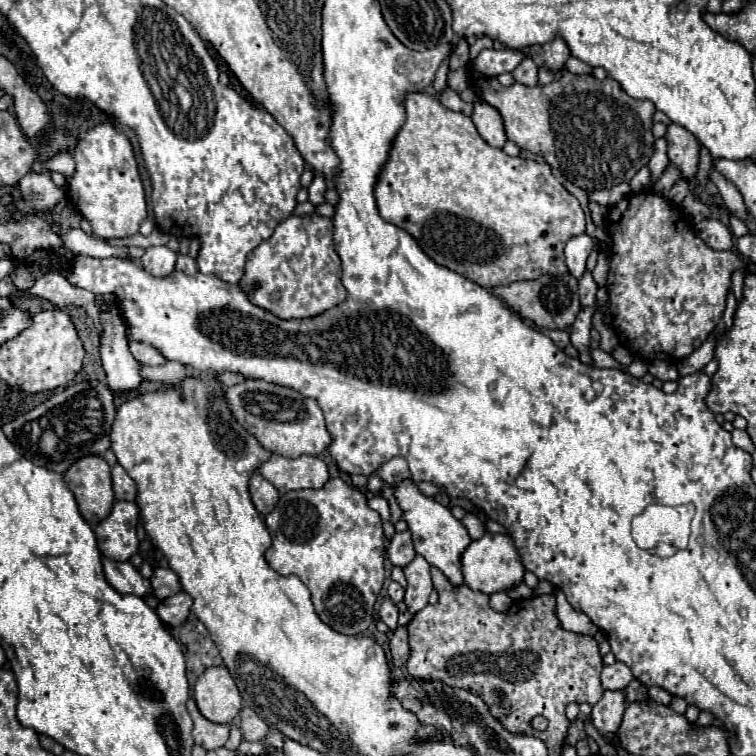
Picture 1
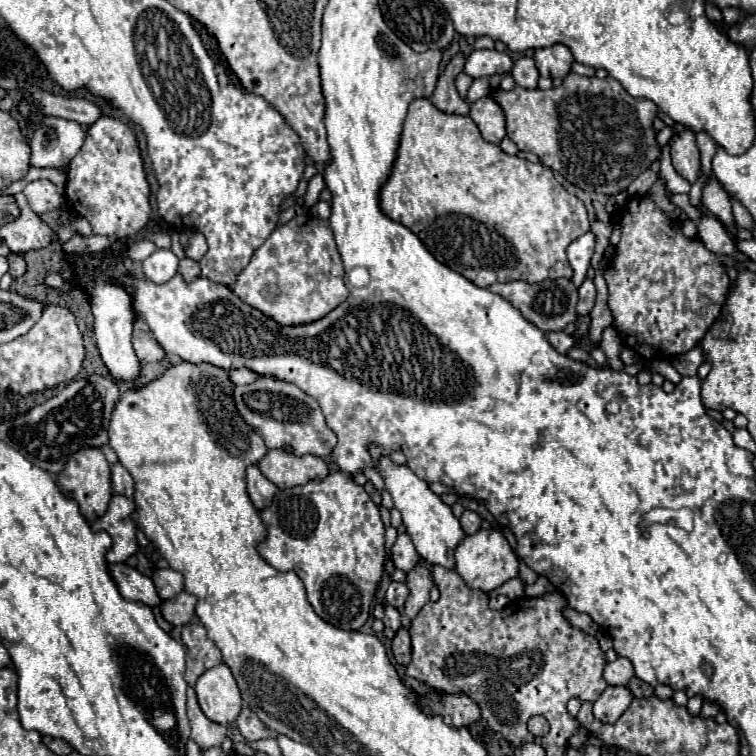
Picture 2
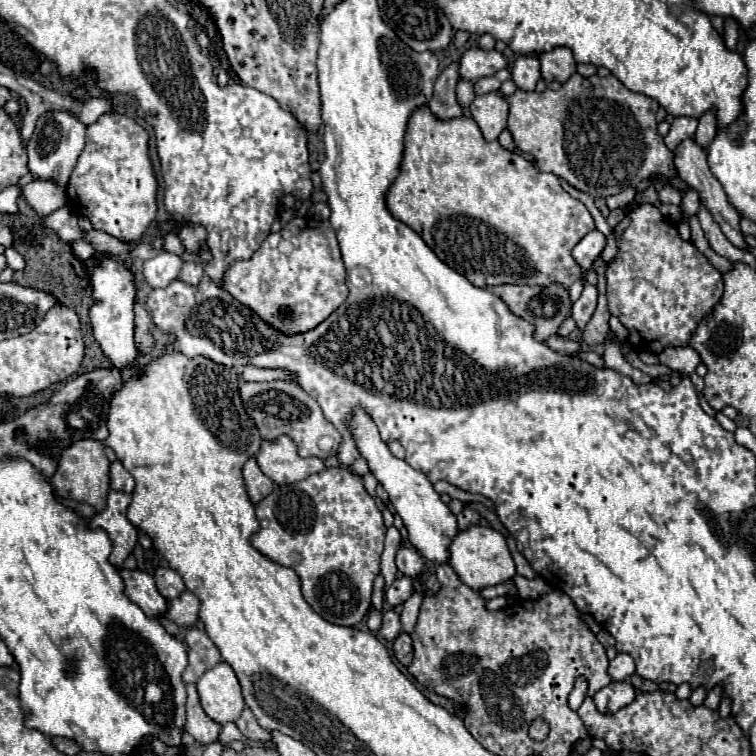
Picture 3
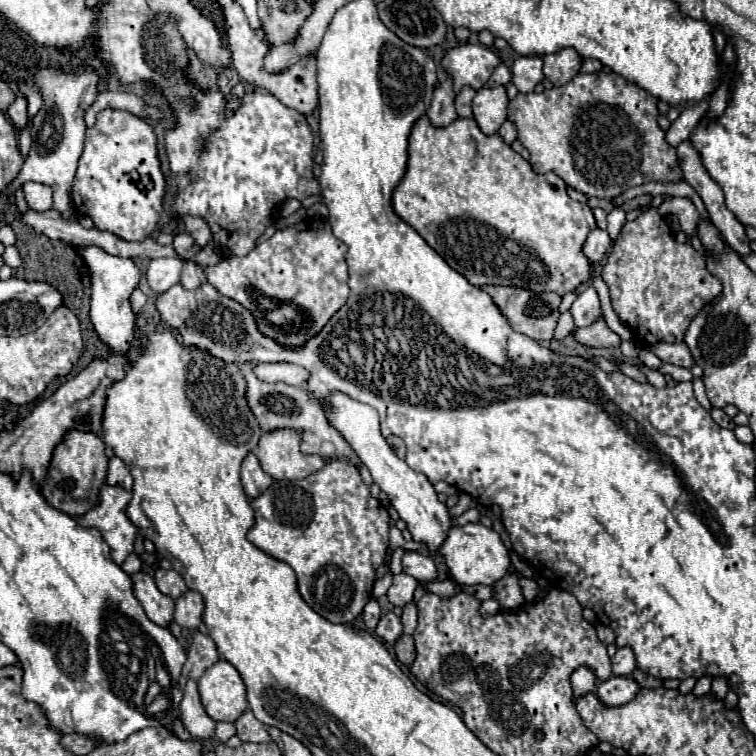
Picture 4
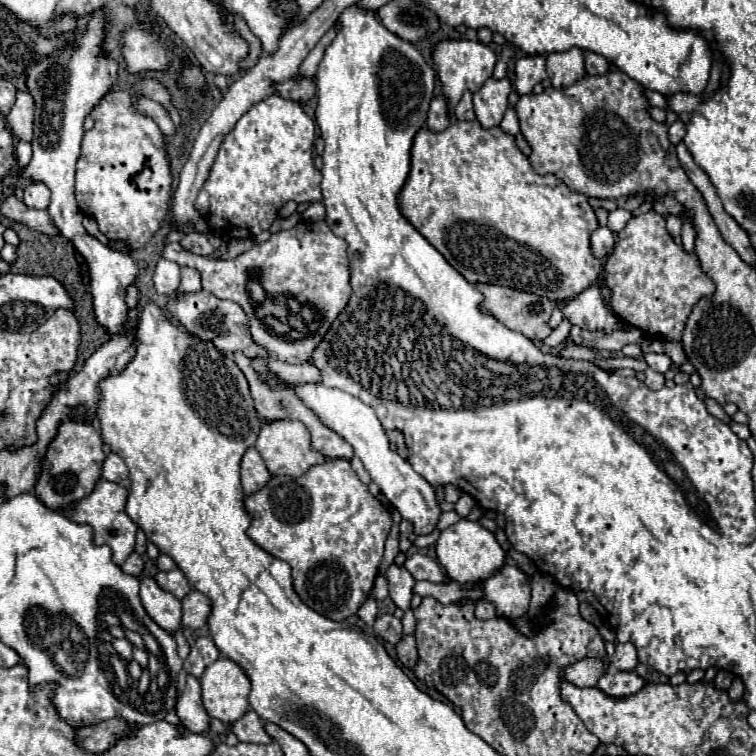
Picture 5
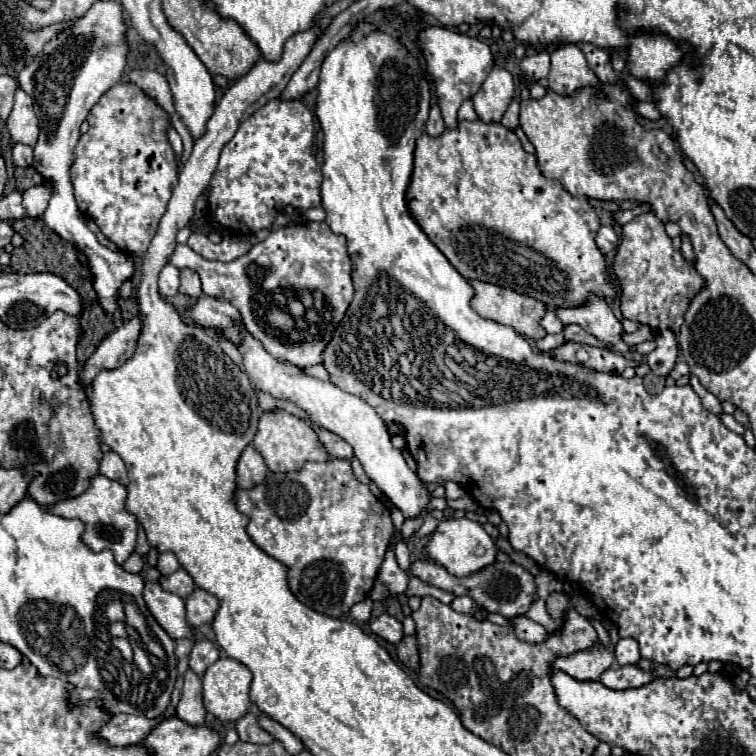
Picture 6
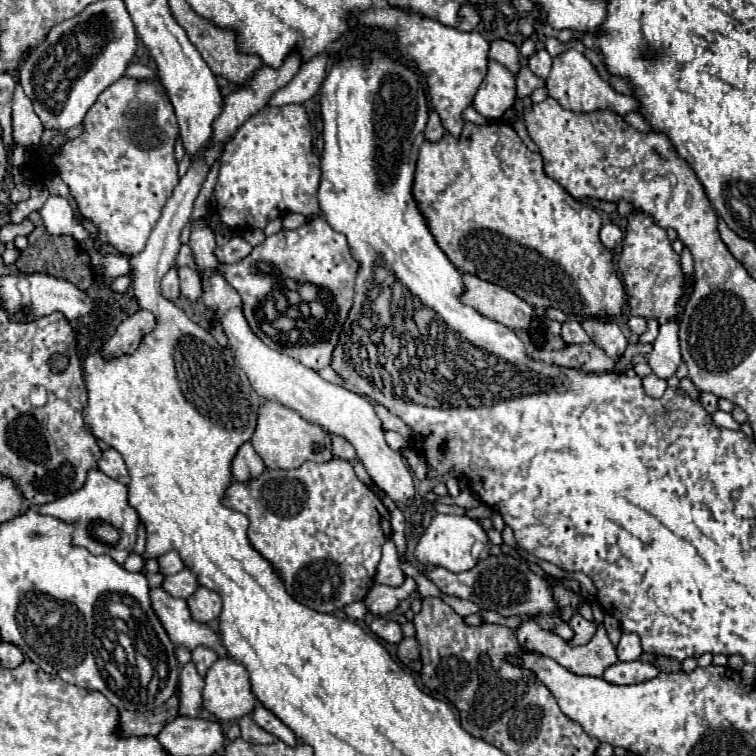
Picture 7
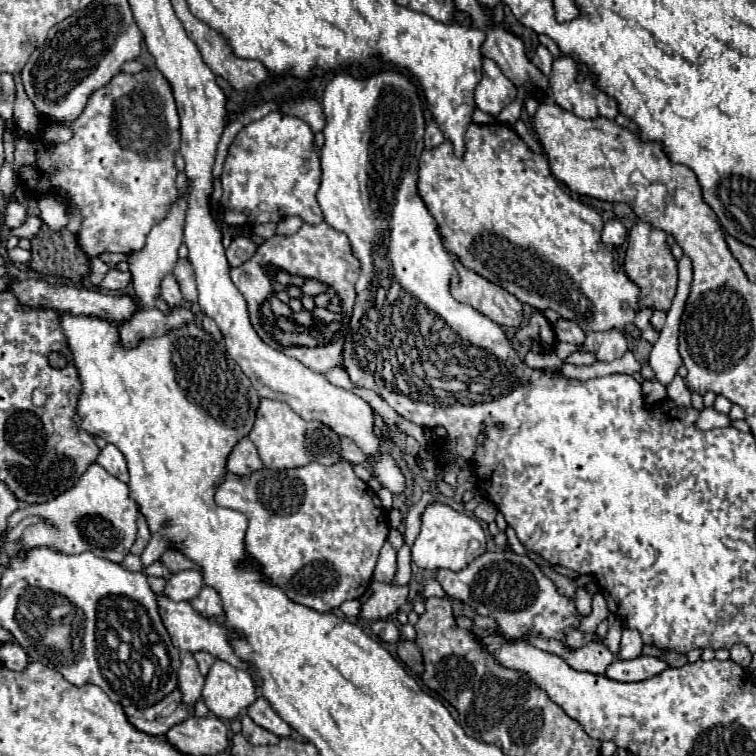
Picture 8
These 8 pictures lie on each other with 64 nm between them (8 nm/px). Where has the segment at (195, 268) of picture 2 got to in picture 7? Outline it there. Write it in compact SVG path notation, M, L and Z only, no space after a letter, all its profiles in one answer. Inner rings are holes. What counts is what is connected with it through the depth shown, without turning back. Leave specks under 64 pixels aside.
M178 268L180 276L180 294L188 300L198 300L202 296L202 280L196 270L190 268Z

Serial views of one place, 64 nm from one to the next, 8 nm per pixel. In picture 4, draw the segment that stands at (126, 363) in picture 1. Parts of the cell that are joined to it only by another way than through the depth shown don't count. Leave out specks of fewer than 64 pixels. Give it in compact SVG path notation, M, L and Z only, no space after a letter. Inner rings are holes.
M96 246L84 248L84 260L90 270L92 282L92 304L90 304L90 320L100 336L100 340L108 346L112 354L126 356L134 342L134 312L130 306L130 296L138 286L140 270L130 258L110 256Z

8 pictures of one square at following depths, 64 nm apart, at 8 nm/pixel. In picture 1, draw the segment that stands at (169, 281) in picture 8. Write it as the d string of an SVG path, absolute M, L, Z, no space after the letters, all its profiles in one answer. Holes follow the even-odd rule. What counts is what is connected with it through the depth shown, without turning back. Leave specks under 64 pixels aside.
M150 246L144 250L144 256L140 260L152 276L166 276L174 270L176 252L172 252L168 246Z

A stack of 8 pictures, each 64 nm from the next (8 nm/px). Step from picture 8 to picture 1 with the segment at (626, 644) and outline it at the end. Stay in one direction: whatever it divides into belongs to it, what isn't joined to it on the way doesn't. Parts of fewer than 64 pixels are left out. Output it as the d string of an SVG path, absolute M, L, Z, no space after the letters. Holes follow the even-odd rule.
M614 662L612 666L604 666L600 674L600 682L604 690L624 690L634 676L630 674L630 668L622 662Z

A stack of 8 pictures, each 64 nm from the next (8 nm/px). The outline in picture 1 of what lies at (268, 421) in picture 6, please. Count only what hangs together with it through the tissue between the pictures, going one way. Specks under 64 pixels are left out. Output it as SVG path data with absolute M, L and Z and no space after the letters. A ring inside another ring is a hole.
M272 454L268 462L264 462L258 472L280 492L286 494L290 490L304 488L322 488L328 482L328 466L316 456L300 456L300 458L282 458Z

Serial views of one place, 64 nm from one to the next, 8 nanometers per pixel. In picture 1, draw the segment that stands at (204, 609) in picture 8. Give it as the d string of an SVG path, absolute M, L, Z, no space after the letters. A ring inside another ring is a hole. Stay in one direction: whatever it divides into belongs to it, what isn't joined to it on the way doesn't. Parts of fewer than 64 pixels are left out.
M178 592L162 600L156 608L156 614L168 626L182 626L190 614L190 606L192 606L192 598L186 592Z

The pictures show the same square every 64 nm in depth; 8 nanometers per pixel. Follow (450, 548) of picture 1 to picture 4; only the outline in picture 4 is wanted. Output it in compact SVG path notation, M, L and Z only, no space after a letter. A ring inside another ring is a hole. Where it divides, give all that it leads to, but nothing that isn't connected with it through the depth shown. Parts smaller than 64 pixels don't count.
M332 394L332 408L326 414L330 424L344 436L344 440L352 446L352 450L358 454L358 458L364 462L364 466L370 470L374 482L380 486L380 490L386 492L390 504L398 510L400 518L406 522L412 540L422 542L430 554L440 556L440 548L452 528L452 516L438 500L438 494L434 492L430 480L422 474L412 470L404 460L400 460L394 450L388 446L384 436L380 434L378 414L372 406L366 406L362 402L354 402L346 394Z

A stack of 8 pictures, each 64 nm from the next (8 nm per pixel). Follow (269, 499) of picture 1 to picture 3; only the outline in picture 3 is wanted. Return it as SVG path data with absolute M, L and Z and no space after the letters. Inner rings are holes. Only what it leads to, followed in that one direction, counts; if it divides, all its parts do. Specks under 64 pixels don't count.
M250 458L244 464L244 482L246 482L246 490L248 490L252 504L262 502L262 498L266 498L274 488L274 482L262 474L262 470L258 468L254 458Z

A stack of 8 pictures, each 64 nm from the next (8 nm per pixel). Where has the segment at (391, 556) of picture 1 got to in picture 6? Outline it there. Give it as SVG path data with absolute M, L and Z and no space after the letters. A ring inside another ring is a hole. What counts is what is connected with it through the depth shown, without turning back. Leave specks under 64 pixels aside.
M414 560L412 566L410 566L412 574L432 586L438 586L442 590L448 590L448 592L454 592L456 596L464 596L468 594L476 604L480 604L482 608L486 608L488 612L496 612L496 614L502 614L504 618L512 620L514 616L520 616L524 612L528 612L530 604L534 602L536 598L536 586L534 586L534 576L524 570L522 566L514 564L514 562L502 562L502 560L496 560L494 564L482 568L480 572L472 574L472 576L466 576L466 578L454 578L450 576L440 564L436 562L430 562L430 560Z

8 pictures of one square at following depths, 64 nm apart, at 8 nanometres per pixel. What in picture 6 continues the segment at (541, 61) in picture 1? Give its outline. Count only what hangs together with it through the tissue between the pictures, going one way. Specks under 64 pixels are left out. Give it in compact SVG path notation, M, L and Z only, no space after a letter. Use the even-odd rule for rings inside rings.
M562 46L550 52L550 90L558 94L570 94L580 86L598 86L596 74L588 68L588 62L578 46Z

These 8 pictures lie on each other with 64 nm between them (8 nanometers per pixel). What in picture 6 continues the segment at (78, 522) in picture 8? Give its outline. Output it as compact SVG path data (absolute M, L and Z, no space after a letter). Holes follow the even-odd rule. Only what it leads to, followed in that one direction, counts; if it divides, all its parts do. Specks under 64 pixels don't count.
M96 474L92 478L90 488L80 494L78 498L66 500L66 502L58 502L54 506L50 506L52 514L58 514L62 518L78 518L84 522L86 532L84 532L84 542L94 550L112 550L114 552L114 560L116 564L124 564L126 558L134 552L136 546L136 530L138 530L138 522L136 518L124 508L126 502L126 488L114 480L108 480L106 476Z

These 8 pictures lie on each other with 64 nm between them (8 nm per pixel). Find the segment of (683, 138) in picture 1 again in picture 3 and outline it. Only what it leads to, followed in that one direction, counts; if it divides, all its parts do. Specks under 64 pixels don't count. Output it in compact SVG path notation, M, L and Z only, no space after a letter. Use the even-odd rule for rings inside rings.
M686 138L686 140L682 140L682 142L676 146L676 150L674 150L674 166L676 166L678 176L680 176L690 188L698 190L702 204L710 210L710 214L714 216L714 220L720 224L720 228L722 228L722 232L726 234L726 238L728 238L734 246L738 246L738 248L746 248L744 236L742 236L740 226L738 226L740 214L738 214L736 208L730 204L730 200L728 200L728 196L726 196L722 184L712 176L708 164L706 164L706 152L704 152L700 146L696 146L694 138Z

